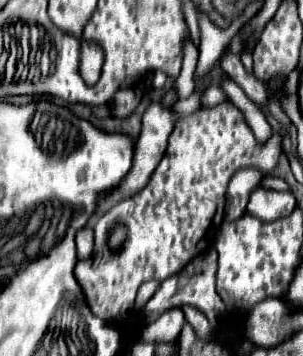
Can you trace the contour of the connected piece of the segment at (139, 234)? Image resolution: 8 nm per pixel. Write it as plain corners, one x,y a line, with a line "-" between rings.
222,102
214,108
202,108
186,118
180,118
146,188
128,200
122,200
98,220
94,226
94,256
90,256
90,260
76,260
74,278
78,280
92,314
106,322
122,318
134,310
134,298
142,282
164,280
174,272
180,272
186,262
198,254
198,244
202,238
206,238
206,228
210,228
210,220
214,218
214,202
224,206
226,188
234,172
240,168
258,168
262,174
268,174
278,164
280,154
282,134
274,132
264,144
258,142
244,120
244,114
232,102

